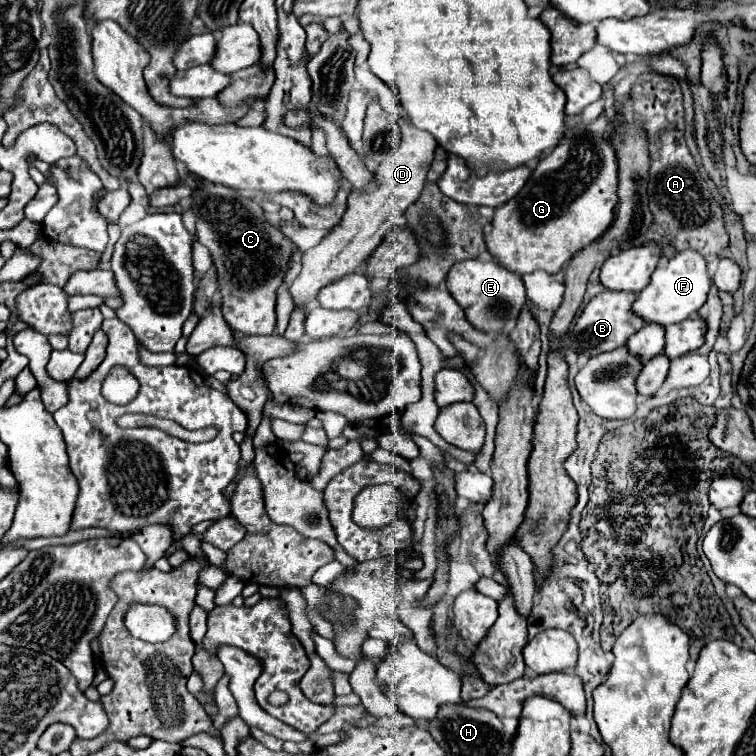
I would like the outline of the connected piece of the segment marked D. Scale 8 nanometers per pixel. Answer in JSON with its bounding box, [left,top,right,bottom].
[289,118,437,310]

